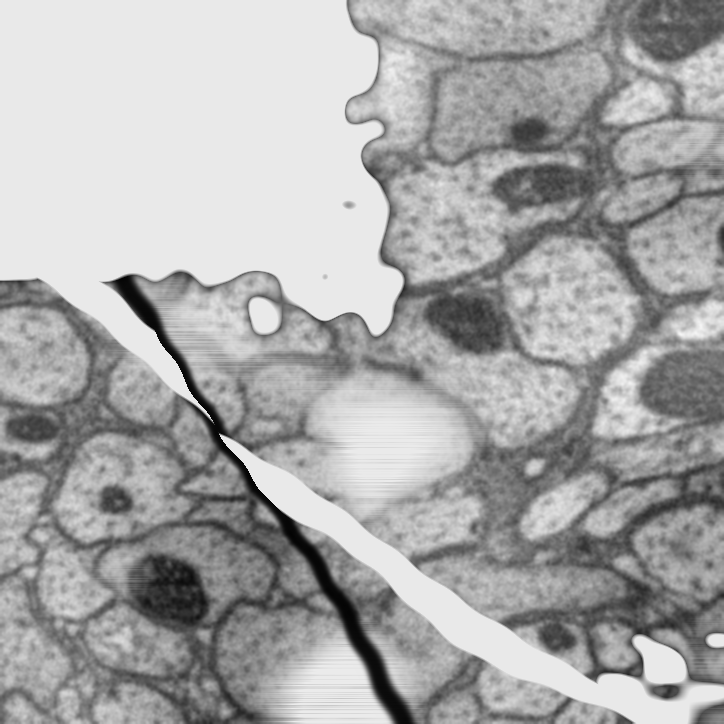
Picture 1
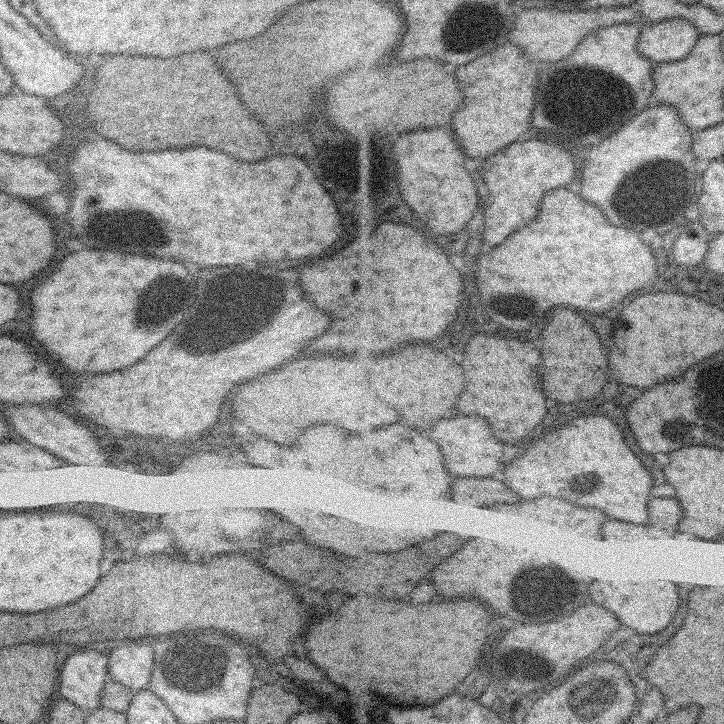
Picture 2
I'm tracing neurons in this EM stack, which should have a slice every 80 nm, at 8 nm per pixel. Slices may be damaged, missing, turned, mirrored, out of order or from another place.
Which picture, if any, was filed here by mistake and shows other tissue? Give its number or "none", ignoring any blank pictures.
none

